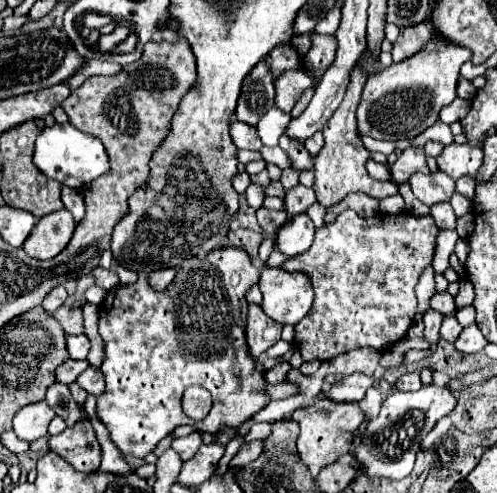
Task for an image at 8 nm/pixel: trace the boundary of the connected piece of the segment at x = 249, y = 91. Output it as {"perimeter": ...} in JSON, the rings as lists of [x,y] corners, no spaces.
{"perimeter":[[[262,61],[246,77],[236,107],[236,119],[250,127],[256,127],[260,117],[266,115],[272,107],[274,107],[274,81],[270,79],[270,67],[266,67],[266,61]]]}

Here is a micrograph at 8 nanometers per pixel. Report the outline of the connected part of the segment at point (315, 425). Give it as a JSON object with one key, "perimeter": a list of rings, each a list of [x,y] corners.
{"perimeter":[[[316,399],[312,405],[296,409],[292,419],[300,425],[300,435],[296,441],[298,455],[304,465],[308,465],[312,477],[316,477],[326,465],[336,463],[342,455],[352,451],[356,439],[362,439],[366,433],[366,415],[358,403],[336,403],[330,399]]]}

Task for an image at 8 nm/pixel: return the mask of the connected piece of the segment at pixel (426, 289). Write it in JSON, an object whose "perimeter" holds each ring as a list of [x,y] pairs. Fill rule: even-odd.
{"perimeter":[[[430,265],[422,275],[422,279],[416,285],[416,299],[418,299],[418,313],[426,315],[426,311],[430,309],[430,299],[434,297],[436,289],[434,289],[434,270]]]}

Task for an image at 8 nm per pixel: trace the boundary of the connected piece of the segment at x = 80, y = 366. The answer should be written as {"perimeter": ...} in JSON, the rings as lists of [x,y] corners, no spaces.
{"perimeter":[[[68,359],[66,363],[62,363],[62,367],[56,371],[56,379],[60,381],[60,383],[66,383],[66,385],[70,385],[70,383],[74,383],[76,381],[76,377],[84,371],[84,369],[88,369],[90,367],[90,363],[84,359],[84,361],[74,361],[74,359]]]}

